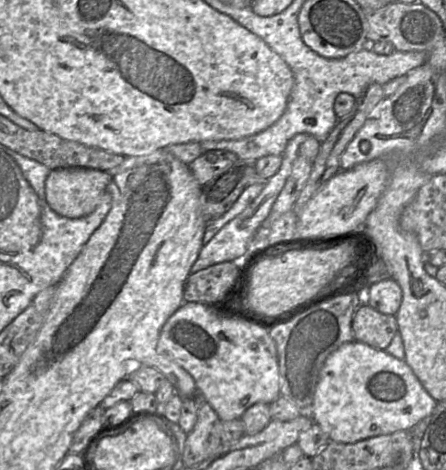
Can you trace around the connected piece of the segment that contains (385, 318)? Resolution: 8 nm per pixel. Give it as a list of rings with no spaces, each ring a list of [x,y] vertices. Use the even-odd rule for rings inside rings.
[[[362,305],[353,316],[351,328],[355,341],[385,350],[397,333],[397,321],[395,315],[382,314],[369,305]]]

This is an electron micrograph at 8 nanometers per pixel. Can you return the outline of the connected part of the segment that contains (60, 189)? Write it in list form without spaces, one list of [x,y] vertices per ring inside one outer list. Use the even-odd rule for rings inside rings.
[[[64,168],[51,170],[45,180],[45,198],[56,214],[77,219],[92,213],[108,191],[110,175],[106,171],[89,168]]]

